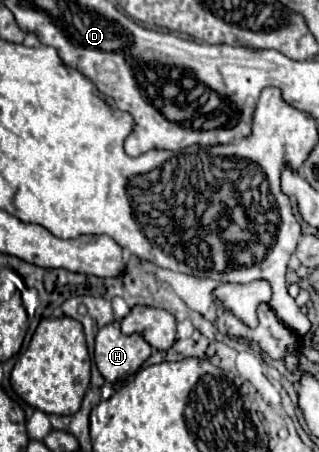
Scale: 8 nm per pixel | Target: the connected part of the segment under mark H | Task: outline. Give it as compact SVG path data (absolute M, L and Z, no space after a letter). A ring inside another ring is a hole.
M107 324L95 338L95 364L105 380L123 382L149 358L151 346L141 334L125 336L117 324Z

